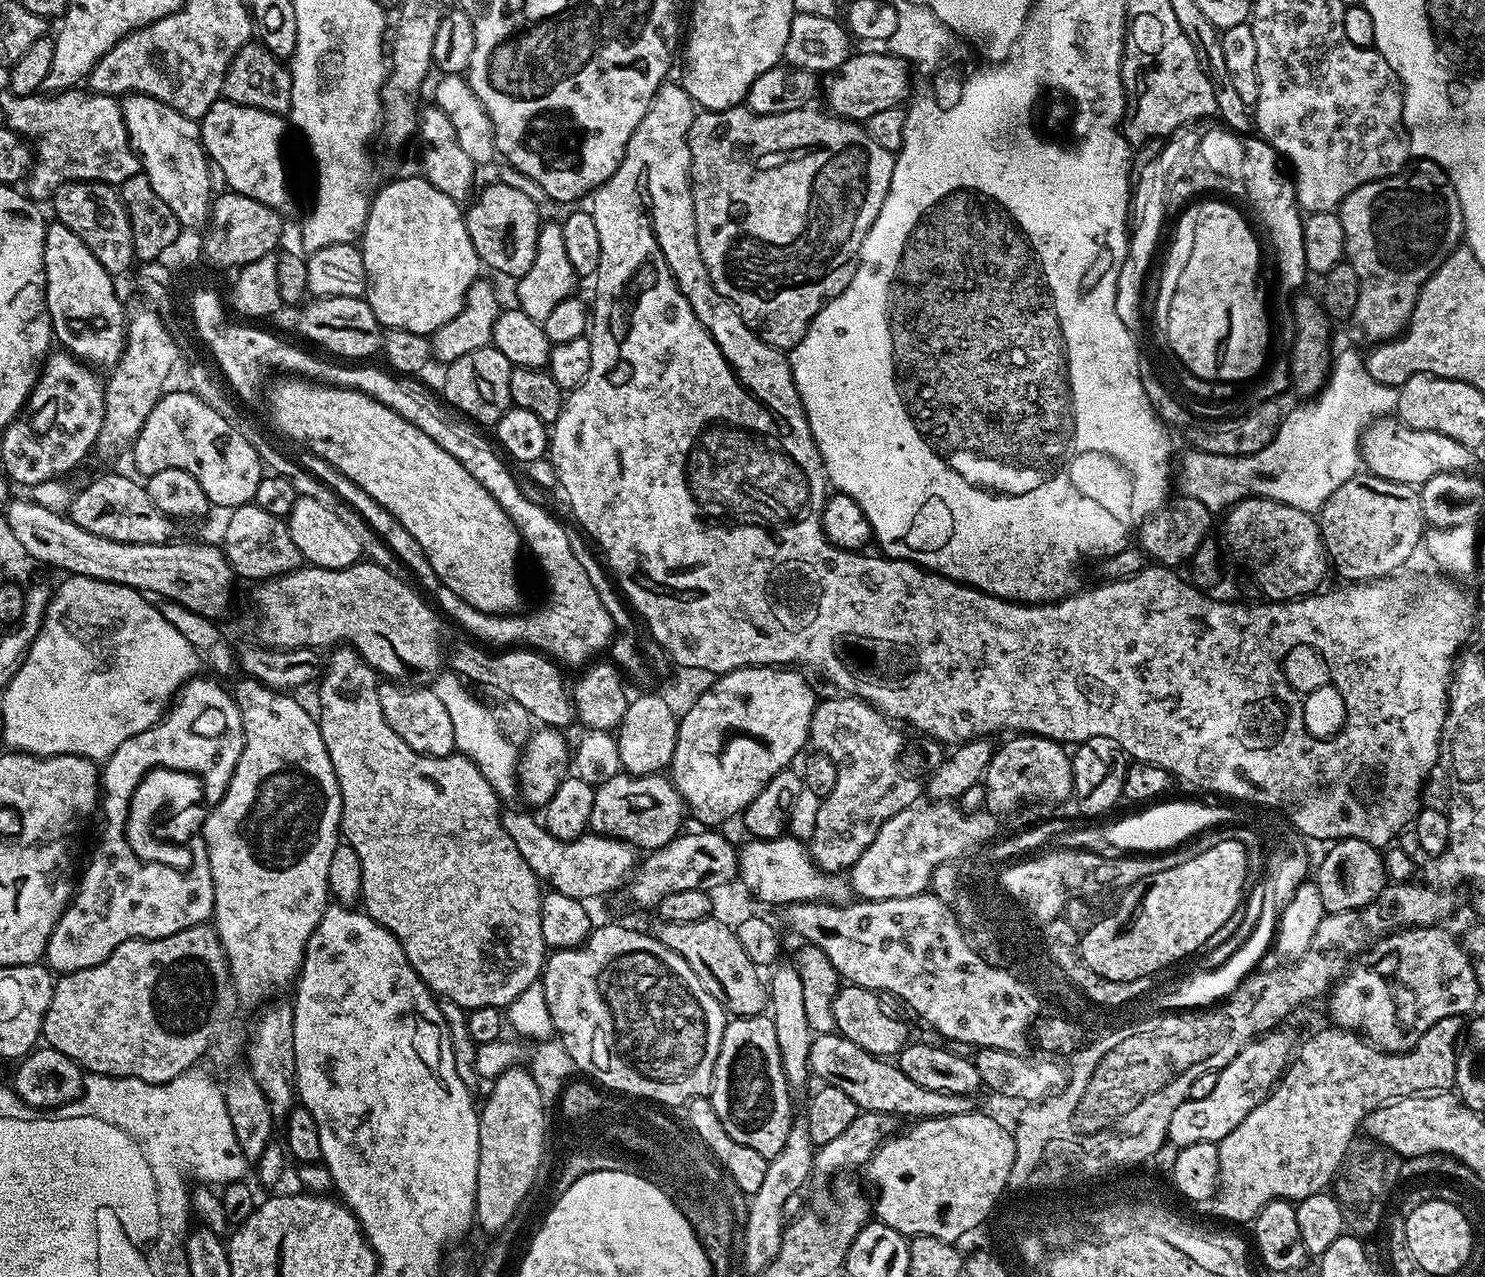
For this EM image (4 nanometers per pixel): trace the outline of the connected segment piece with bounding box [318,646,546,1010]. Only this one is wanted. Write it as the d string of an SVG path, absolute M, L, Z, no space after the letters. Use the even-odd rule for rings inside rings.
M336 646L327 653L326 663L322 668L322 675L318 681L320 687L320 712L318 711L318 723L320 725L320 733L322 734L322 742L326 742L326 750L330 754L330 762L334 766L334 774L338 778L338 786L340 787L340 830L343 839L350 845L354 846L354 850L358 850L358 862L362 862L362 897L363 911L368 913L371 920L378 921L383 928L389 932L393 938L402 946L402 950L406 954L408 964L419 974L420 980L426 985L429 992L437 997L445 996L451 1002L456 1002L458 1006L465 1010L471 1010L478 1007L494 1007L499 1010L507 1009L509 1004L514 1003L522 994L522 990L526 990L526 986L537 983L541 979L544 962L546 959L546 945L542 938L542 910L540 902L542 899L542 883L539 877L534 874L534 870L526 864L525 858L519 856L519 852L514 841L506 830L503 829L500 815L502 811L502 801L496 795L495 790L490 786L490 782L486 782L486 778L482 778L482 774L478 770L478 766L474 766L474 762L470 762L465 756L453 754L451 756L427 756L426 754L418 754L414 750L410 750L410 746L406 746L406 742L402 742L402 738L398 738L398 734L394 734L394 730L390 726L390 722L386 722L386 718L382 714L382 702L378 702L378 673L376 669L370 667L365 660L358 655L355 648L347 646Z

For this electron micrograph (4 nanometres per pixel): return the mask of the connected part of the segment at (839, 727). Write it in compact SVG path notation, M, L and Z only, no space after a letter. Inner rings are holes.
M851 694L837 695L837 700L824 700L821 699L817 703L816 708L812 711L812 717L810 718L810 726L808 727L808 739L811 747L817 752L821 752L827 758L833 760L837 768L837 781L834 785L834 790L828 797L821 799L820 809L818 810L817 824L814 826L813 836L810 841L810 851L812 853L812 861L820 867L823 872L834 872L837 874L844 874L851 869L854 862L858 862L858 858L862 858L862 850L866 850L866 846L870 846L870 842L874 842L874 838L878 834L878 830L882 825L890 818L894 818L894 814L898 814L904 808L911 808L917 803L916 800L922 796L922 784L917 777L909 774L902 767L902 753L906 747L906 736L899 732L901 729L897 727L895 723L889 717L885 716L880 711L879 707L874 704L867 704L864 700L858 700Z

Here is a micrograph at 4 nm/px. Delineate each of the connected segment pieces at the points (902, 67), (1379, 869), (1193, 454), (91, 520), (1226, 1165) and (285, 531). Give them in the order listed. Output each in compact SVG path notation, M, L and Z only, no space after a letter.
M891 51L884 52L860 52L850 54L846 58L846 62L842 62L842 66L838 66L835 72L827 77L828 80L822 84L822 100L826 103L827 111L843 116L845 120L854 120L857 122L867 122L874 114L880 113L882 110L890 110L891 108L901 107L907 101L910 95L908 89L908 71L910 65L908 61L903 60L901 56L892 55Z
M1338 840L1319 861L1314 872L1316 885L1320 888L1320 897L1328 912L1355 912L1378 899L1386 887L1384 857L1381 849L1374 844L1361 840Z
M1348 348L1344 353L1337 355L1333 361L1333 368L1330 373L1330 379L1323 392L1319 393L1315 398L1309 399L1307 402L1300 402L1296 409L1292 413L1285 415L1280 421L1280 429L1276 431L1274 438L1268 443L1262 450L1258 450L1254 454L1249 456L1227 456L1226 454L1210 454L1209 452L1203 452L1194 447L1189 447L1188 452L1184 452L1174 464L1174 484L1178 489L1179 495L1189 496L1190 498L1198 498L1198 502L1202 502L1202 506L1206 506L1213 514L1223 513L1225 510L1232 507L1233 504L1237 504L1239 500L1247 500L1249 498L1263 498L1265 500L1277 500L1283 504L1289 504L1294 506L1298 510L1303 512L1311 512L1313 514L1319 513L1321 509L1327 505L1330 497L1335 493L1336 490L1347 480L1351 479L1361 471L1362 468L1362 437L1365 435L1366 429L1375 421L1377 418L1388 418L1396 412L1398 406L1398 398L1400 397L1399 388L1392 388L1389 384L1383 384L1378 382L1370 374L1365 357L1359 356L1354 349Z
M108 472L105 476L90 481L73 498L72 505L66 508L67 515L71 516L75 524L82 526L82 530L90 530L90 534L98 534L114 542L169 543L173 539L173 517L162 514L162 510L154 506L147 487L139 479L136 480L131 480L128 476L119 476L116 472Z
M1451 1016L1434 1022L1411 1052L1381 1052L1355 1031L1327 1027L1314 1033L1297 1052L1295 1049L1294 1062L1289 1063L1272 1093L1220 1140L1220 1182L1214 1205L1222 1219L1233 1220L1236 1224L1244 1224L1247 1220L1249 1223L1255 1221L1256 1215L1270 1202L1299 1202L1310 1198L1310 1194L1325 1191L1335 1181L1342 1158L1352 1141L1357 1139L1368 1113L1403 1096L1442 1092L1456 1083L1456 1054L1466 1027L1461 1017Z
M254 502L231 509L227 516L228 525L224 528L222 551L237 577L245 576L251 582L272 580L301 567L300 551L298 546L294 546L294 538L290 538L288 525L281 517L266 514L266 510Z

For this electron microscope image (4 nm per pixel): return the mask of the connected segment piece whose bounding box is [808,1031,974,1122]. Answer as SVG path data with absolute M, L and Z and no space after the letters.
M835 1031L817 1035L810 1046L808 1067L811 1075L820 1079L821 1085L838 1086L863 1111L881 1112L897 1118L909 1116L909 1121L933 1120L954 1114L966 1114L973 1111L972 1096L946 1094L942 1090L926 1090L926 1086L918 1086L902 1074L899 1063L888 1058L881 1058L862 1050L862 1046L854 1046L850 1038Z

